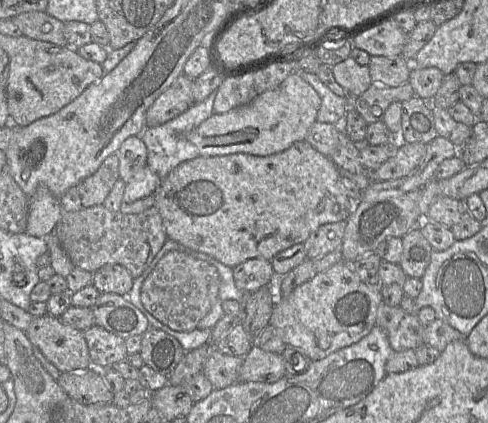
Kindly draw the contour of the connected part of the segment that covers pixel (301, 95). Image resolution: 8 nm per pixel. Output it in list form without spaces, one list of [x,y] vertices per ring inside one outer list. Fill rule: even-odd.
[[[291,73],[278,87],[266,91],[252,102],[222,114],[213,113],[186,134],[200,156],[214,157],[245,153],[259,157],[278,154],[294,143],[304,141],[317,121],[321,98],[298,73]]]

